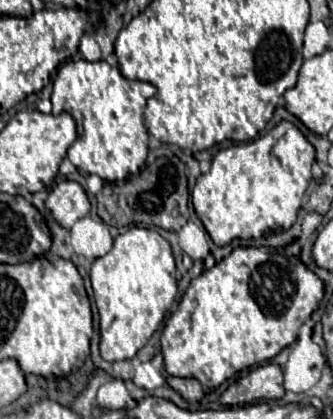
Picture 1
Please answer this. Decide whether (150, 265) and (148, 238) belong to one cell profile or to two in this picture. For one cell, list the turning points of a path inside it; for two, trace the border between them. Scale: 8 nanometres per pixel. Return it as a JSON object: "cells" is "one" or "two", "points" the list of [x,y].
{"cells":"one","points":[[150,251]]}

